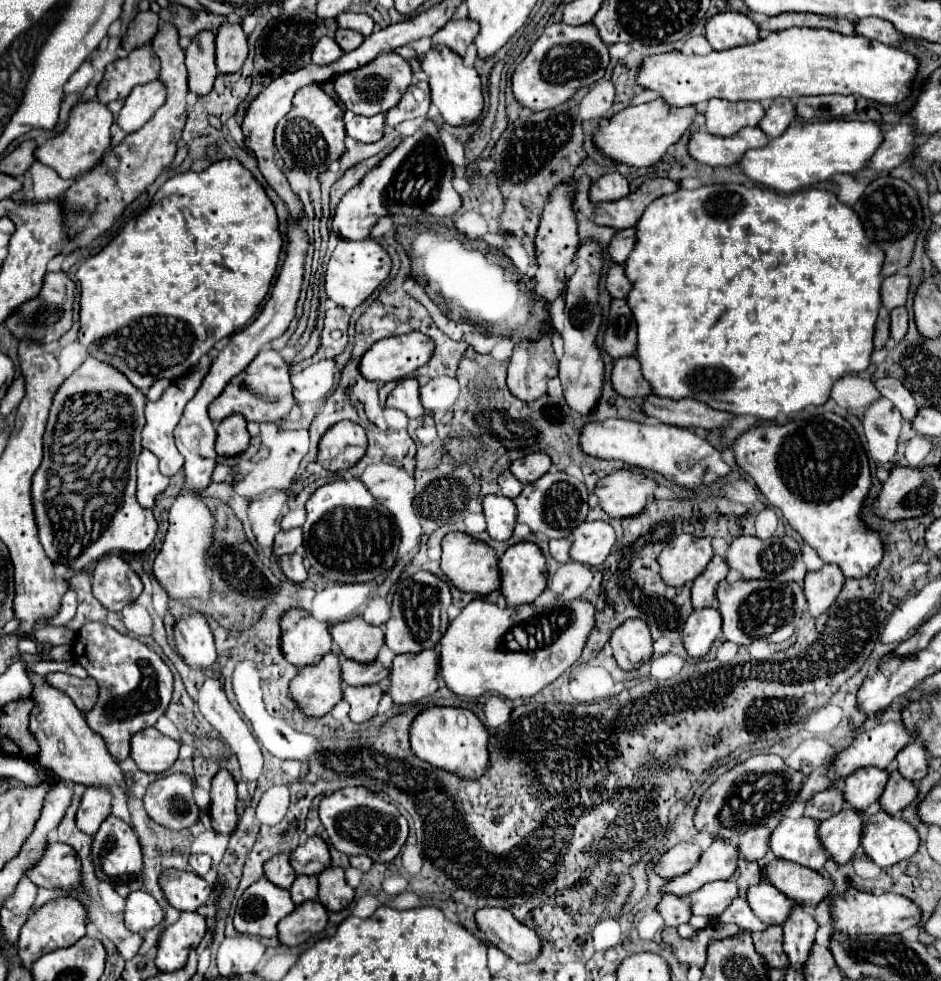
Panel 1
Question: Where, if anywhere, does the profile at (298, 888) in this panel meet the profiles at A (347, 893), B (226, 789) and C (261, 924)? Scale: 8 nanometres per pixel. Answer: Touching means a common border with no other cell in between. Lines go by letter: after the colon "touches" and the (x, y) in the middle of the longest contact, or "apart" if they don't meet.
A: touches (318, 886)
B: apart
C: touches (291, 897)

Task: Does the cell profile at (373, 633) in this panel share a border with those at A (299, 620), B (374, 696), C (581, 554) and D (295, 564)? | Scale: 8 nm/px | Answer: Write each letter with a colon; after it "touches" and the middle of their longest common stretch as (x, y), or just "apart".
A: touches (331, 638)
B: apart
C: apart
D: apart

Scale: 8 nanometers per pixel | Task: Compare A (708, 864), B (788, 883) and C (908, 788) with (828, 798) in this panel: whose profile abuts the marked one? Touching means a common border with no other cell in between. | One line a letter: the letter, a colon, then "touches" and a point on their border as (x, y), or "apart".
A: apart
B: apart
C: apart

